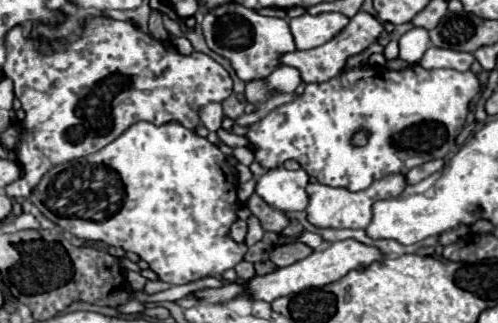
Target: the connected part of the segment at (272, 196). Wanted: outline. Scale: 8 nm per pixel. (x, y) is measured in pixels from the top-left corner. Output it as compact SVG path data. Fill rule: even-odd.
M276 168L268 170L264 176L258 178L256 194L264 198L266 204L270 204L276 210L294 212L294 210L306 210L306 204L310 198L306 196L306 184L310 182L310 176L306 170L286 170Z

